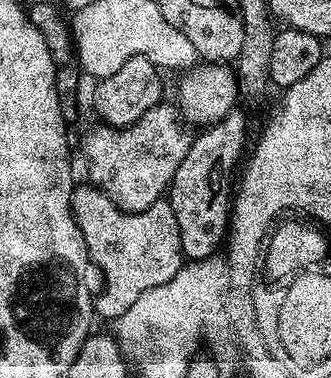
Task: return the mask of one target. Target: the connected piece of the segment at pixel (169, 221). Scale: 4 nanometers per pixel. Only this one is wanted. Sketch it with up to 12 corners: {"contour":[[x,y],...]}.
{"contour":[[93,184],[70,210],[102,273],[94,314],[124,316],[184,265],[169,201],[128,214]]}

